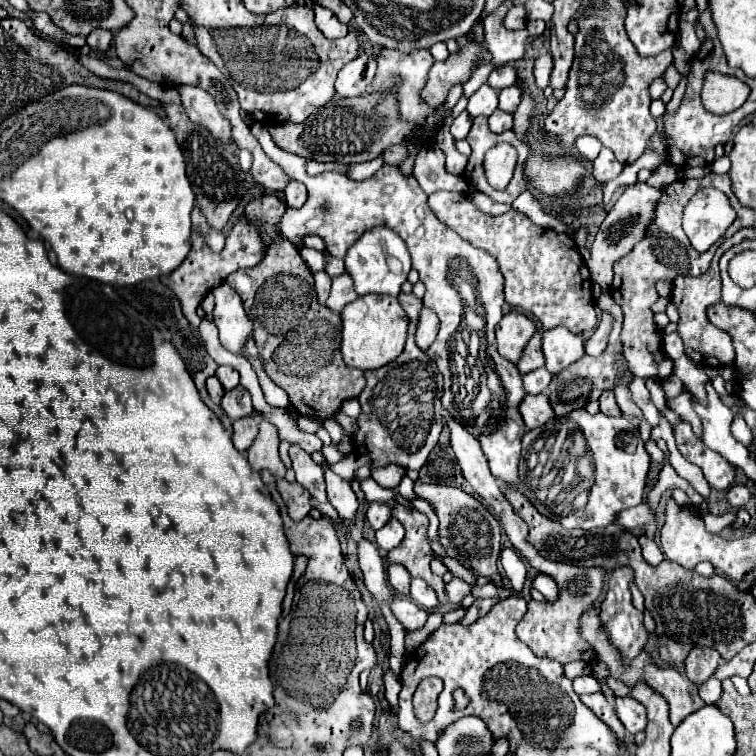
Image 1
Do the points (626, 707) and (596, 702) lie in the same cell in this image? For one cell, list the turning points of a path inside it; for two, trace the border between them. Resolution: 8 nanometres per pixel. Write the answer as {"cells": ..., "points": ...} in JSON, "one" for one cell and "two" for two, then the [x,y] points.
{"cells":"two","points":[[614,704],[618,718],[620,719],[620,722],[622,722],[623,727],[627,730],[628,734]]}

